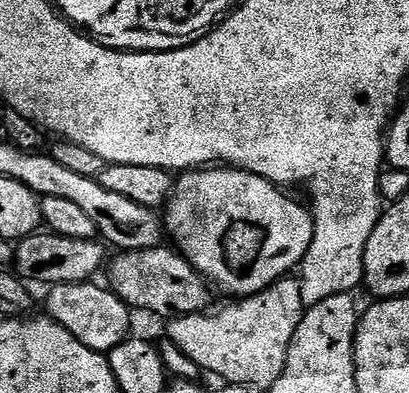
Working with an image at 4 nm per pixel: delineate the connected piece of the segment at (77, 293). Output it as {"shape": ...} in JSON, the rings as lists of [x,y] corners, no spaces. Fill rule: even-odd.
{"shape":[[[92,281],[68,282],[52,286],[48,292],[46,313],[92,351],[108,354],[128,337],[130,307],[106,287],[101,288]]]}

